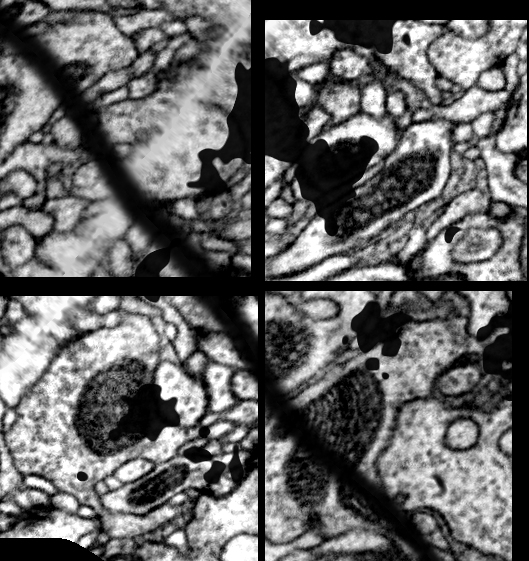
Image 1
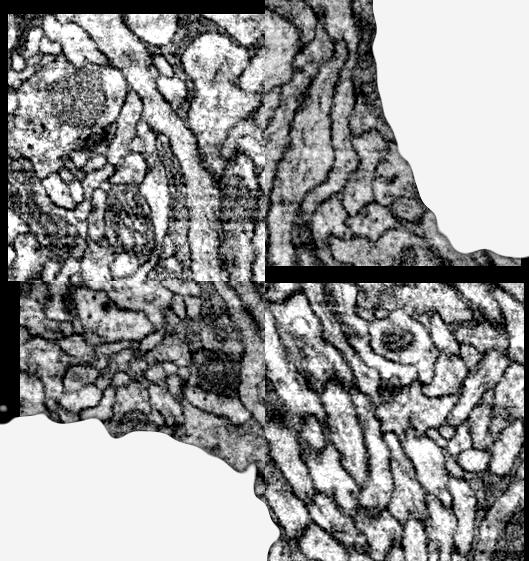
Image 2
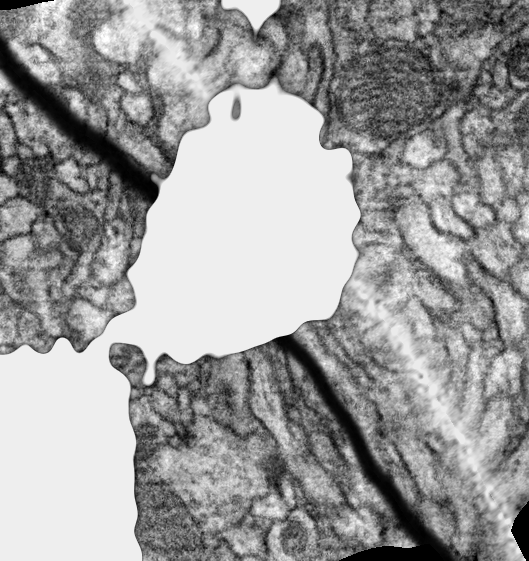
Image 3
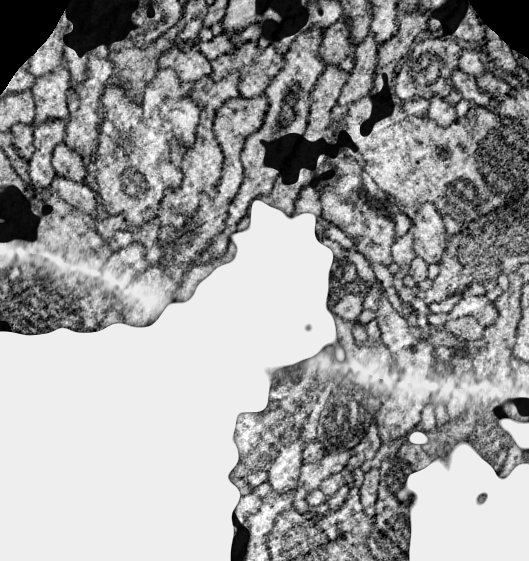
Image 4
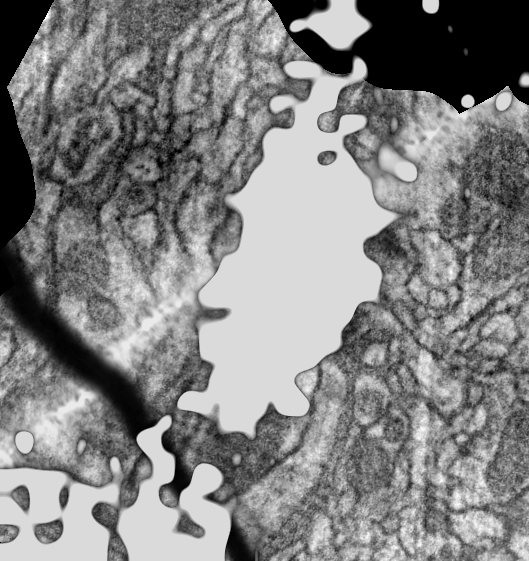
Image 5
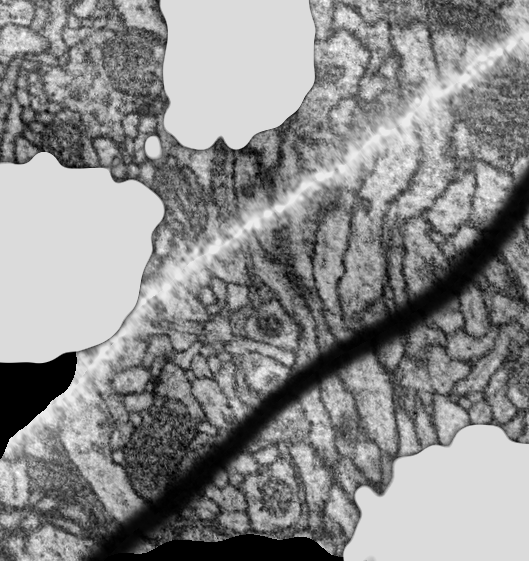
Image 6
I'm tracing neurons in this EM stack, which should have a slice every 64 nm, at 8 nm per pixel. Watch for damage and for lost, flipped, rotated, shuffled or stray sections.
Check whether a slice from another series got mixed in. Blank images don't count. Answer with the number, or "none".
1

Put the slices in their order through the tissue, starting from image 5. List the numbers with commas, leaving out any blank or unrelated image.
5, 4, 6, 2, 3

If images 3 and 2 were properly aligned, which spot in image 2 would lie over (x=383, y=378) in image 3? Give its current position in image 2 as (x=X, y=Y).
(x=381, y=367)

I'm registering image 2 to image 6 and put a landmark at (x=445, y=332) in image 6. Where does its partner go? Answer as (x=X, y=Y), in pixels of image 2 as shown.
(x=421, y=379)

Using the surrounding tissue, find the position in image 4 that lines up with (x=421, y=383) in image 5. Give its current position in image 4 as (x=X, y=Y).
(x=387, y=346)

